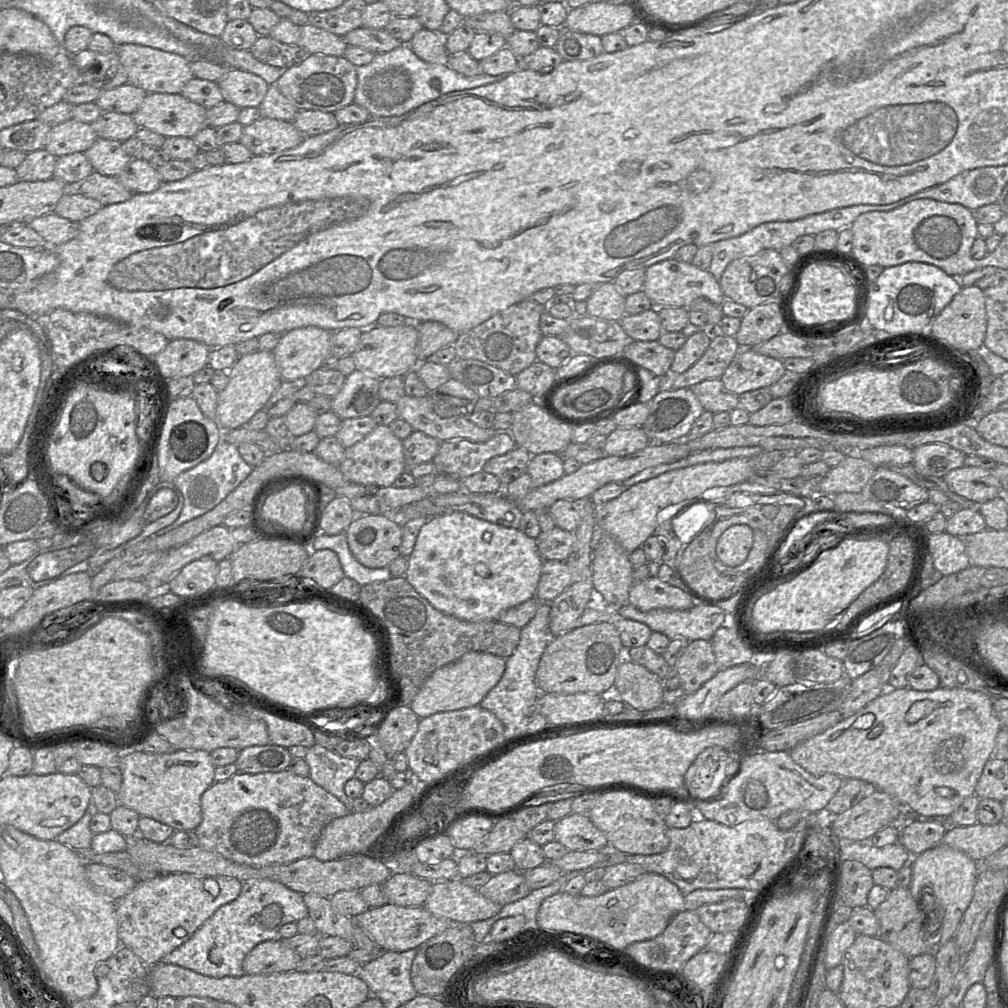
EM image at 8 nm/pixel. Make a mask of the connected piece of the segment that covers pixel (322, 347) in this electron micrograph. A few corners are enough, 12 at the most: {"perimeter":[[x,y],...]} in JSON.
{"perimeter":[[286,332],[273,349],[283,381],[302,382],[331,354],[333,332]]}

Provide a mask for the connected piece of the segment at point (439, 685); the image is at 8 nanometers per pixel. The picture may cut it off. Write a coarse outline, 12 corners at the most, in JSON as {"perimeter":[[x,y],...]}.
{"perimeter":[[468,652],[436,669],[410,708],[421,718],[477,706],[505,659]]}

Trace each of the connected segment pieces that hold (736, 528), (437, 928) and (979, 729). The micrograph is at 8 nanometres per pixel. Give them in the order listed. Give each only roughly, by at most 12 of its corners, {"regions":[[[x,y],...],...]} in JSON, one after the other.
{"regions":[[[732,525],[719,537],[716,555],[737,567],[753,542],[751,527]],[[389,903],[352,918],[382,951],[417,948],[451,925]],[[886,688],[789,753],[916,816],[974,795],[984,693]]]}

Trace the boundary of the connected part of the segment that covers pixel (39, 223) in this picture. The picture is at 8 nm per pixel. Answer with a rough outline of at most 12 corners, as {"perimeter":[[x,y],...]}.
{"perimeter":[[55,213],[37,217],[28,225],[48,246],[75,238],[80,223]]}

